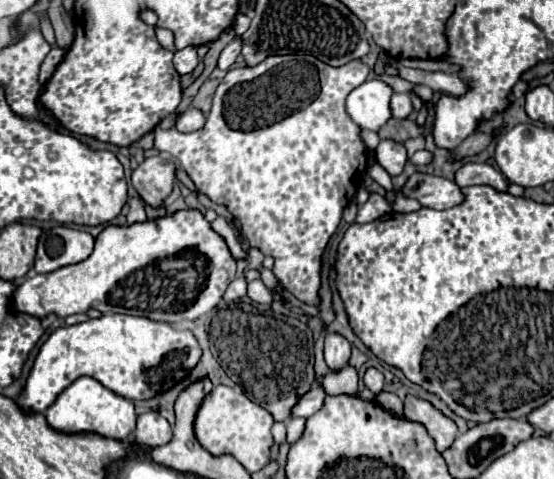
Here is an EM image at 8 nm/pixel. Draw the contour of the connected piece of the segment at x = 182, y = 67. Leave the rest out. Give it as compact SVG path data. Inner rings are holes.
M185 47L181 51L175 53L175 59L173 59L173 65L177 69L179 75L183 73L191 73L199 63L199 55L197 55L197 47Z

